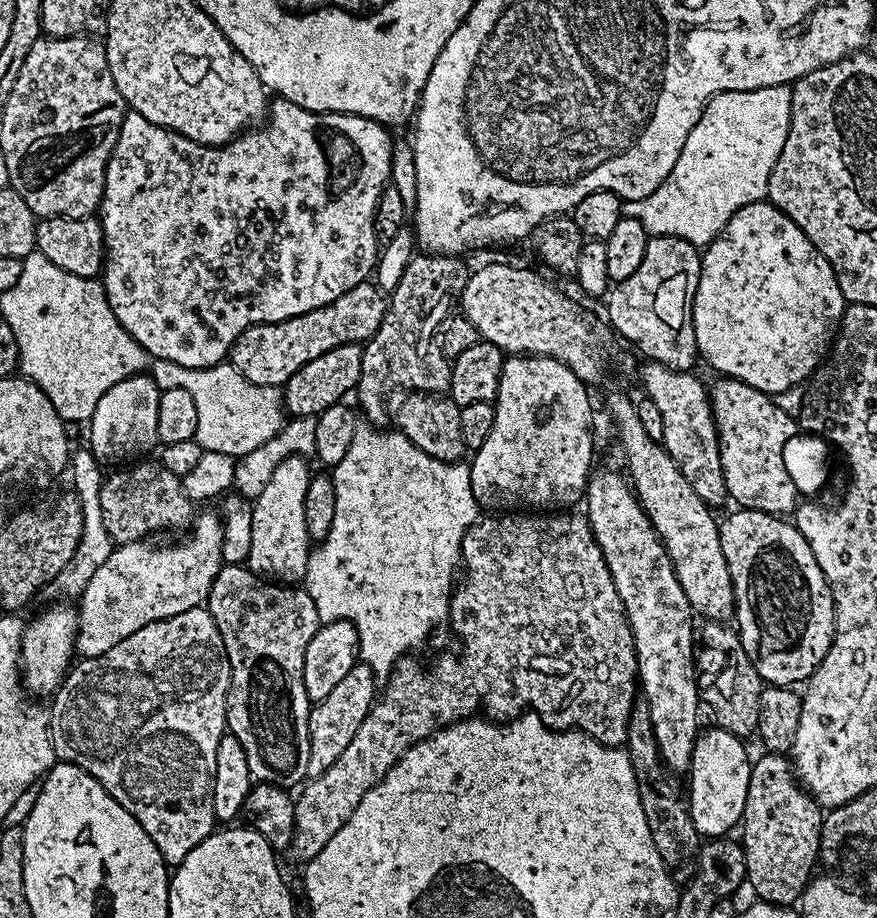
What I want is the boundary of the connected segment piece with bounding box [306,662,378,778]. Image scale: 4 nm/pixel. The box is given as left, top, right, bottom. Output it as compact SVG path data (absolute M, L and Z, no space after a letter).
M358 662L350 670L350 674L346 674L346 678L342 678L342 682L338 682L338 686L330 690L330 694L326 694L326 698L311 705L308 713L310 759L306 762L306 777L326 774L326 770L330 770L334 762L338 762L342 750L346 750L346 746L350 746L350 742L354 739L354 734L358 734L358 726L362 726L377 696L378 678L372 673L368 664Z

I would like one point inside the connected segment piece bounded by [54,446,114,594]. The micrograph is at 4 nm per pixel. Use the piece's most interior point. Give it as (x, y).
(95, 546)

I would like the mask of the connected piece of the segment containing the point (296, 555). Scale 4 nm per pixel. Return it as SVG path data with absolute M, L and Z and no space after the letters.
M303 455L287 456L282 462L276 464L274 474L264 483L264 488L254 498L252 504L252 533L250 534L250 554L246 566L255 576L262 576L269 582L281 586L296 586L301 583L308 569L310 555L310 537L306 530L306 486L310 479L308 464L303 460Z

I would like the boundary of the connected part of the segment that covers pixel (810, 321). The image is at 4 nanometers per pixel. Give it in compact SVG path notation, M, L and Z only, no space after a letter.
M770 202L747 204L745 208L738 210L728 219L724 229L713 238L711 244L703 249L700 257L700 281L696 287L696 294L692 297L692 321L696 335L696 350L703 359L704 356L708 359L709 366L721 377L740 380L743 384L754 386L759 392L769 394L784 392L787 388L794 387L795 384L803 385L820 367L834 343L840 319L844 317L845 307L846 301L830 262L826 262L826 258L821 252L812 247L810 238L806 238L804 231Z

